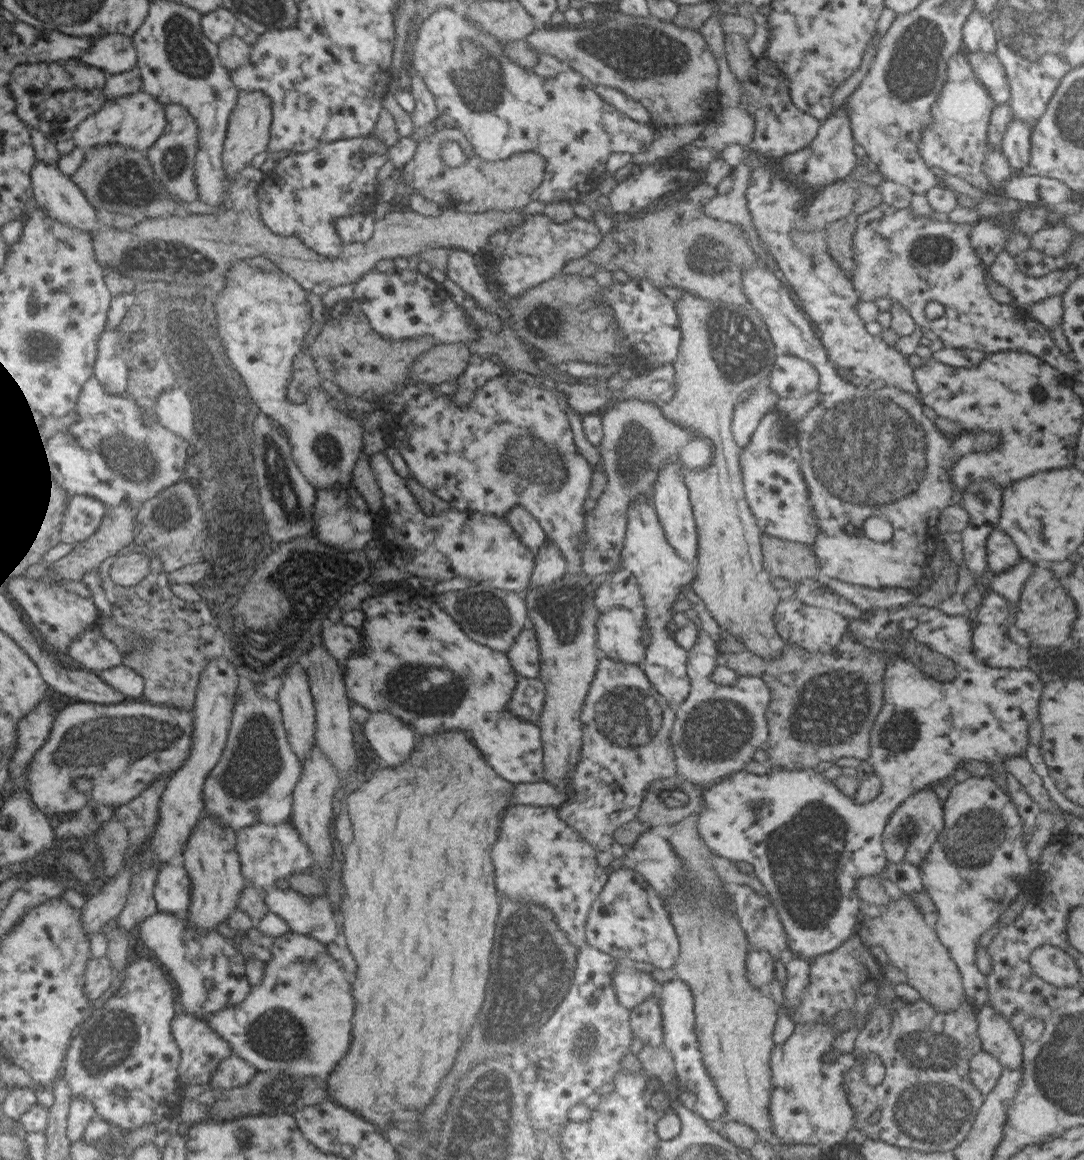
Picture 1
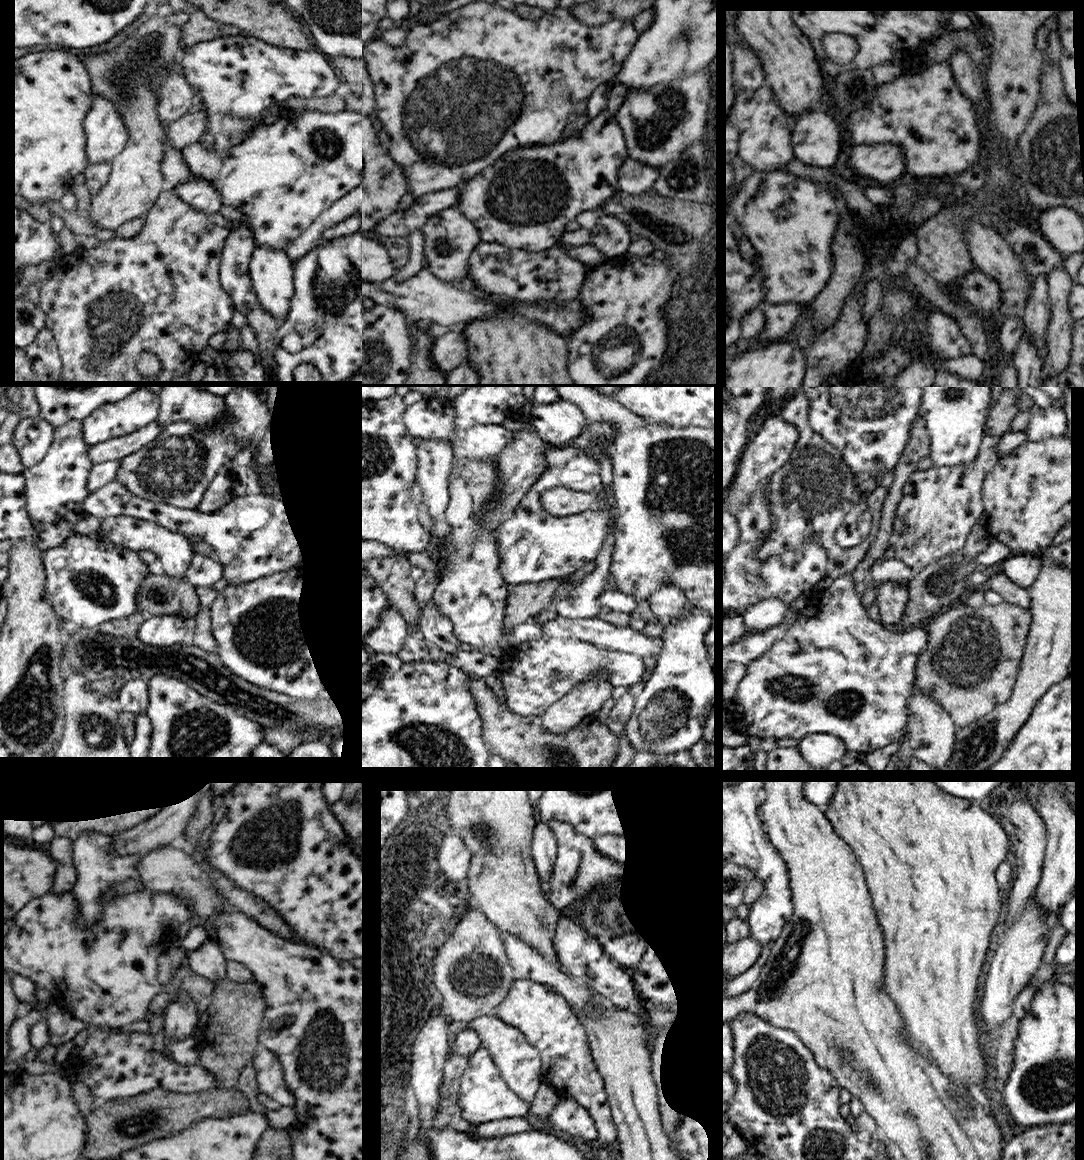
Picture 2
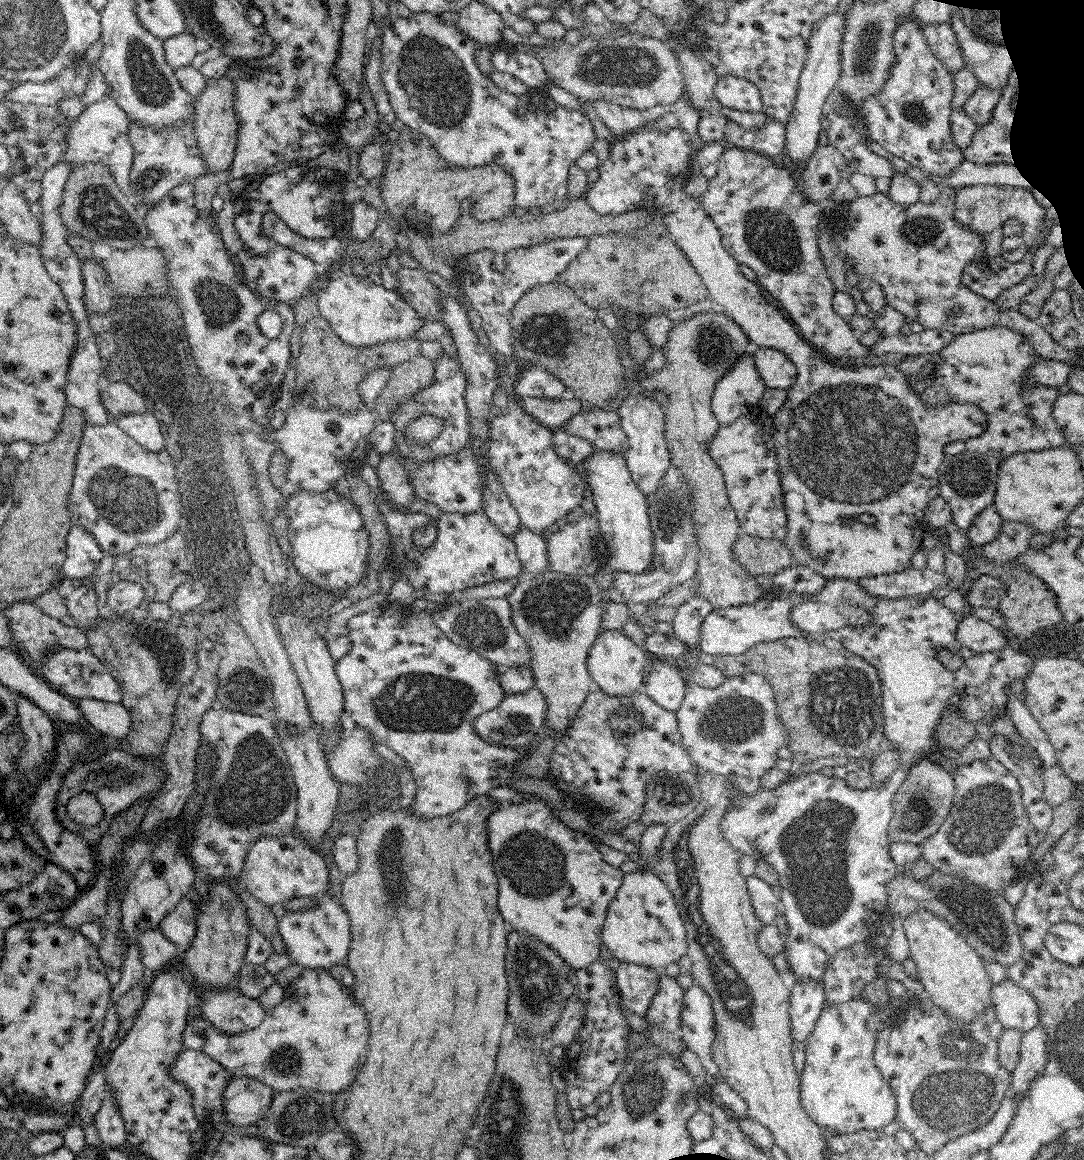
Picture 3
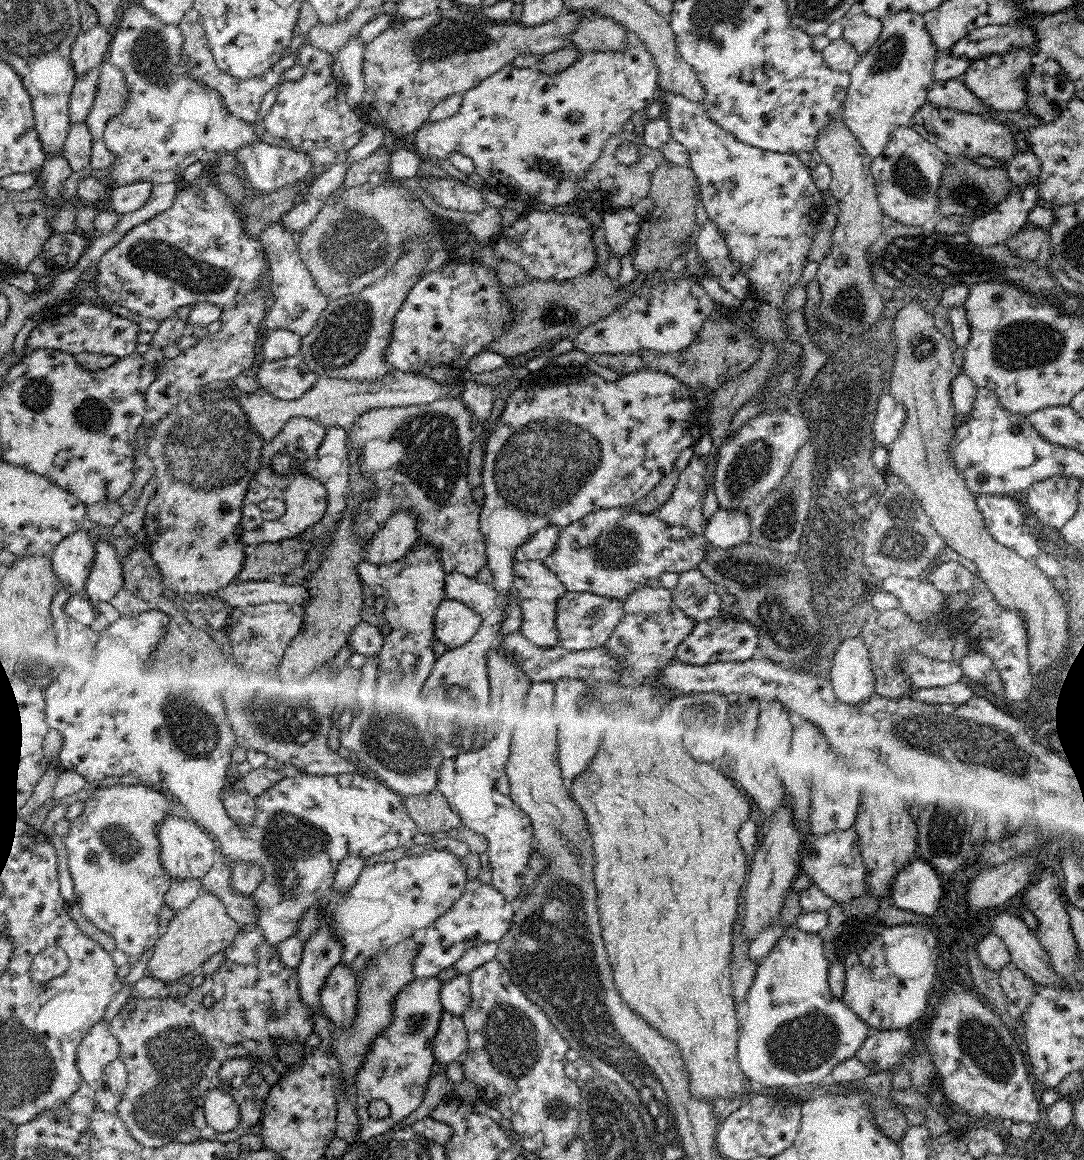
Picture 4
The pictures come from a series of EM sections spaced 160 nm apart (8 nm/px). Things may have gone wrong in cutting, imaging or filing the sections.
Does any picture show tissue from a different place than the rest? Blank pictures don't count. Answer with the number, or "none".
none

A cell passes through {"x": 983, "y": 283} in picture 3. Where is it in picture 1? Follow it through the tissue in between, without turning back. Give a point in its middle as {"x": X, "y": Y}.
{"x": 1026, "y": 290}

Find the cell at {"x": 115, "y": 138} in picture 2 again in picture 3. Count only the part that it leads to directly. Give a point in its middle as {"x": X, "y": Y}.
{"x": 920, "y": 805}

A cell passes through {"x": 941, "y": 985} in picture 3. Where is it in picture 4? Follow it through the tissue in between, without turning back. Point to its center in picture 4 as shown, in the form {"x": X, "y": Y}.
{"x": 205, "y": 929}

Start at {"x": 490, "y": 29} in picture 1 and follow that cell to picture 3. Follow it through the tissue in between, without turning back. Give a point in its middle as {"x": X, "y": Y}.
{"x": 482, "y": 27}

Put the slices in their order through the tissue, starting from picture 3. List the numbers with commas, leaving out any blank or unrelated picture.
3, 1, 4, 2

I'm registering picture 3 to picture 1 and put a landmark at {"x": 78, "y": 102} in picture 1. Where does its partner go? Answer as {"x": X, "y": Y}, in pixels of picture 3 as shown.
{"x": 38, "y": 142}

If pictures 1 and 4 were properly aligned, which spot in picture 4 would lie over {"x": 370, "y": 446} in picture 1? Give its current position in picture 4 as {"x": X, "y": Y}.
{"x": 702, "y": 444}

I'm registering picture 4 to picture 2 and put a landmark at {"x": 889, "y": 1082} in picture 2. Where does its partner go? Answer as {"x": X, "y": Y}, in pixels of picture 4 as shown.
{"x": 627, "y": 1044}

